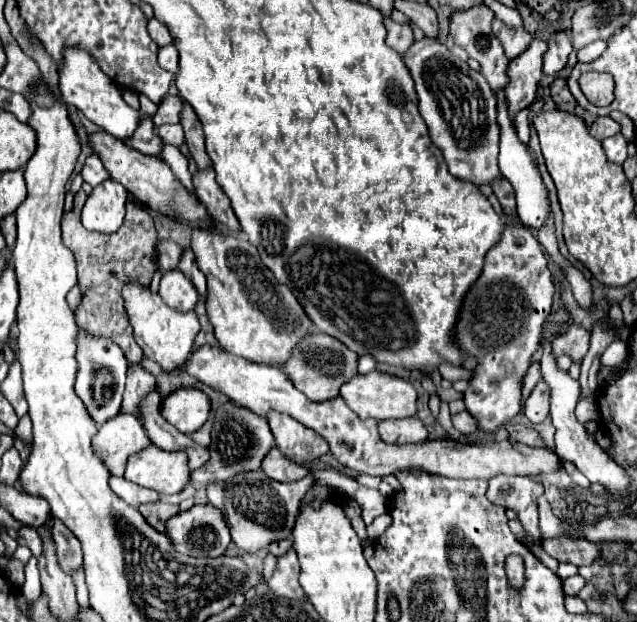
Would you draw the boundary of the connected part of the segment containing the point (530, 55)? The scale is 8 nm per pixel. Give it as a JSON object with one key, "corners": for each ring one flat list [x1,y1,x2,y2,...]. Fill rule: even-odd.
{"corners":[[533,40,525,54,509,62,507,74,511,82,505,88,505,102,511,120,515,120,515,114,527,108,535,100,537,80,541,78,541,70,543,70,541,56,545,50,547,44,543,40]]}

